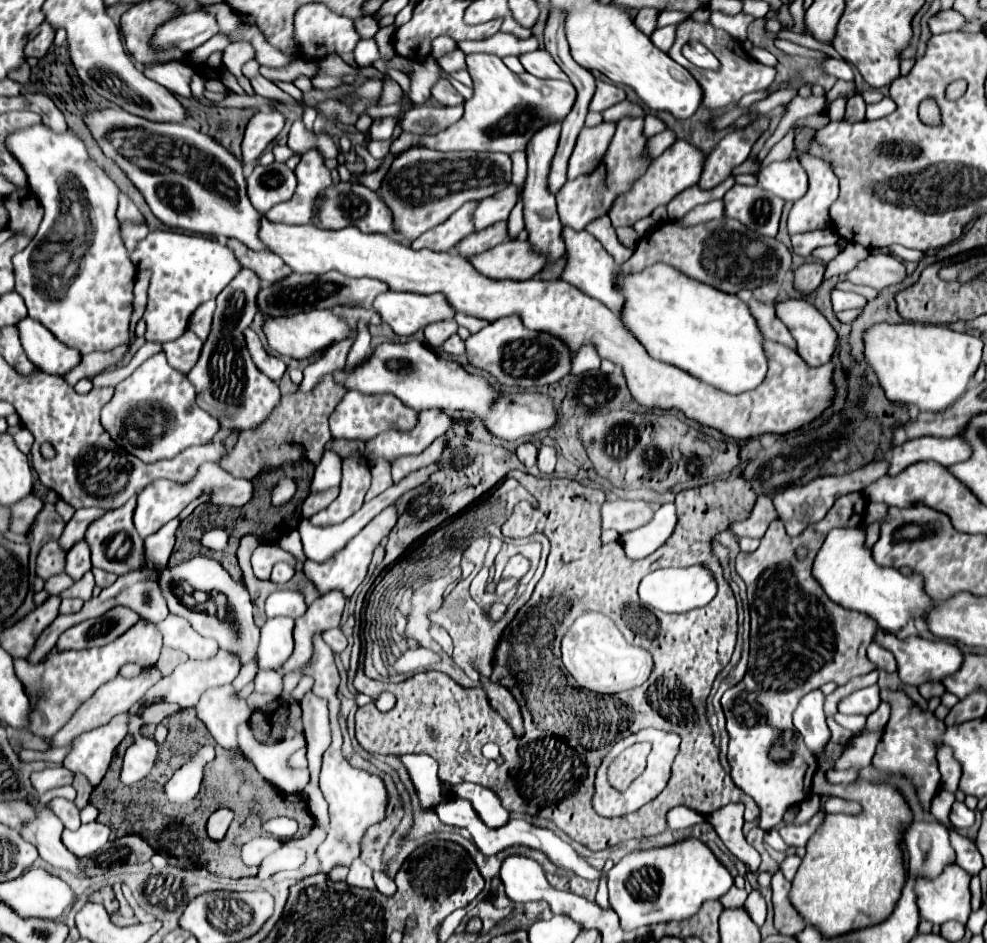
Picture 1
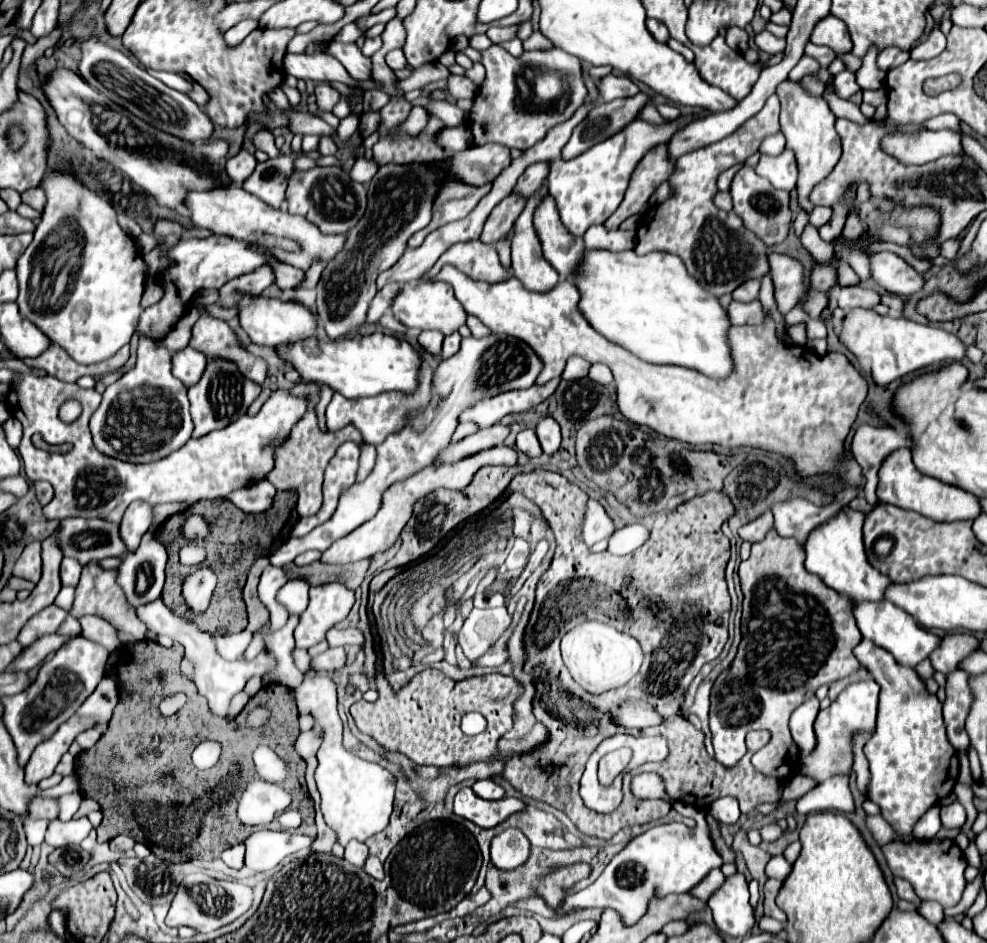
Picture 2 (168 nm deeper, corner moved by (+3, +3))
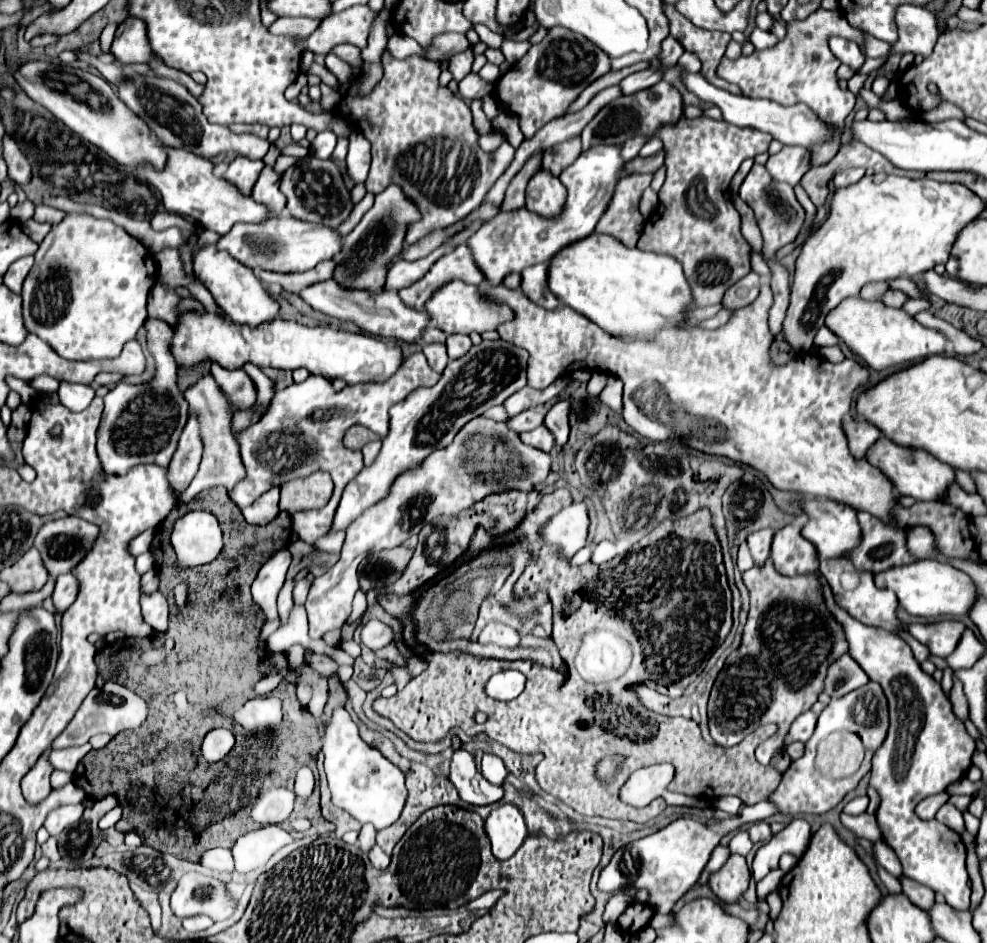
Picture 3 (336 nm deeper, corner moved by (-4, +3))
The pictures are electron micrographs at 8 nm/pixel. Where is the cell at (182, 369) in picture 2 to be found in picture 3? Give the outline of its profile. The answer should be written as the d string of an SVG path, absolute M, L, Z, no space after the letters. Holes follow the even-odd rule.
M210 374L202 376L192 388L186 390L184 398L190 404L190 414L194 414L200 422L204 452L202 452L200 470L194 476L194 480L190 482L190 486L186 488L182 500L180 500L180 506L190 502L198 492L202 492L206 488L212 488L212 486L224 486L230 492L246 476L246 470L244 470L242 458L240 458L240 450L238 450L238 440L230 430L232 410L230 410L230 404L226 400L226 396L222 396L222 390L214 382L214 378Z

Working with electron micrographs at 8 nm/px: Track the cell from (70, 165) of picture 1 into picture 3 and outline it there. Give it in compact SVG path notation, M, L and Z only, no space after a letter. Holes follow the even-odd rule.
M68 214L60 224L52 226L52 230L48 232L48 236L40 242L40 248L36 252L34 268L30 270L30 274L24 280L24 286L22 286L22 318L24 318L24 326L26 326L28 332L32 332L38 338L42 338L48 346L52 346L52 350L56 354L60 354L66 360L116 358L120 354L122 346L128 340L132 340L136 336L138 328L146 322L146 298L148 298L148 292L154 286L154 282L156 282L156 264L154 264L154 258L150 258L148 248L140 240L132 238L122 226L116 226L110 220L98 220L98 218L88 216L88 214Z

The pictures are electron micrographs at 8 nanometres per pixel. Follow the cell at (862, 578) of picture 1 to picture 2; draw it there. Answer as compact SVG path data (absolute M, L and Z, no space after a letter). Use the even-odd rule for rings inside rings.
M845 506L835 518L817 526L807 536L805 568L807 572L817 574L829 588L839 594L847 594L855 602L883 602L887 586L891 586L891 578L867 562L863 546L863 520L865 512L857 512Z

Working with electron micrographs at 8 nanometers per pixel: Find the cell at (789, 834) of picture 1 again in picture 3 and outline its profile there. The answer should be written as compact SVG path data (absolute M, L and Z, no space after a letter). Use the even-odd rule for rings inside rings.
M756 822L756 824L750 824L746 832L750 834L750 840L752 840L754 844L758 844L758 842L766 842L766 840L772 836L768 822Z

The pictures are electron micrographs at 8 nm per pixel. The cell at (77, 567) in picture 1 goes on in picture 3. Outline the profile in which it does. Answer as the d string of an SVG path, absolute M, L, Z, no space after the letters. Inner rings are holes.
M62 574L58 576L58 582L56 582L56 588L52 592L52 602L54 602L54 608L62 614L74 600L76 600L76 594L78 594L78 582L72 574Z

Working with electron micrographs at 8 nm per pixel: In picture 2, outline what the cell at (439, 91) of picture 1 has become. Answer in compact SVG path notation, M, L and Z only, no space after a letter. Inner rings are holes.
M451 74L447 78L447 92L455 100L459 100L459 98L475 98L477 86L473 82L469 82L465 76L453 76Z

